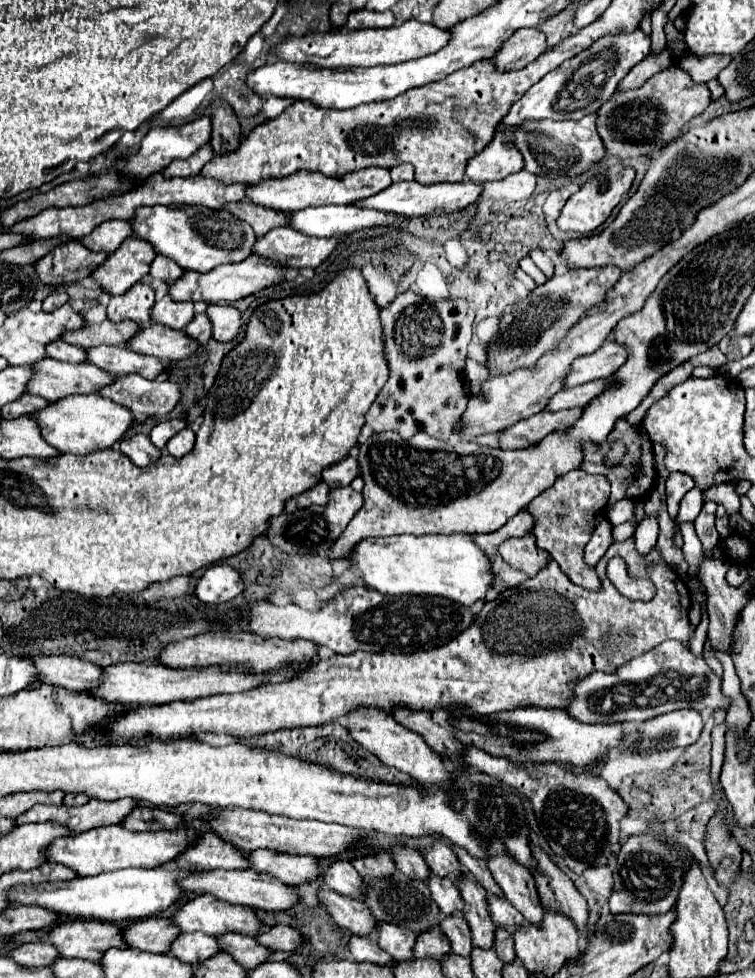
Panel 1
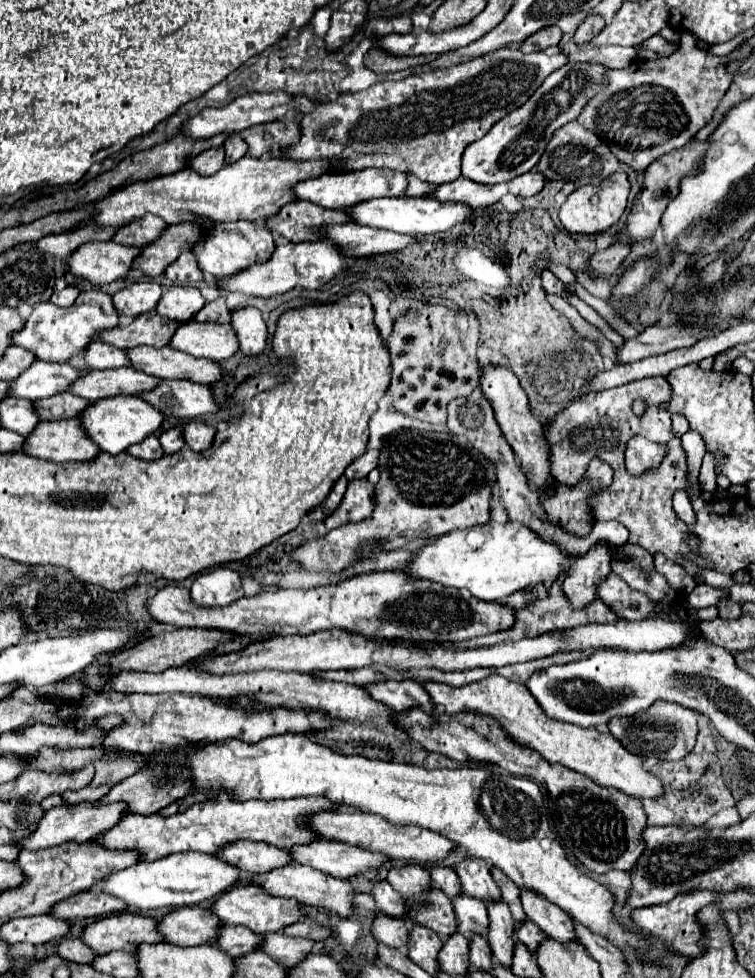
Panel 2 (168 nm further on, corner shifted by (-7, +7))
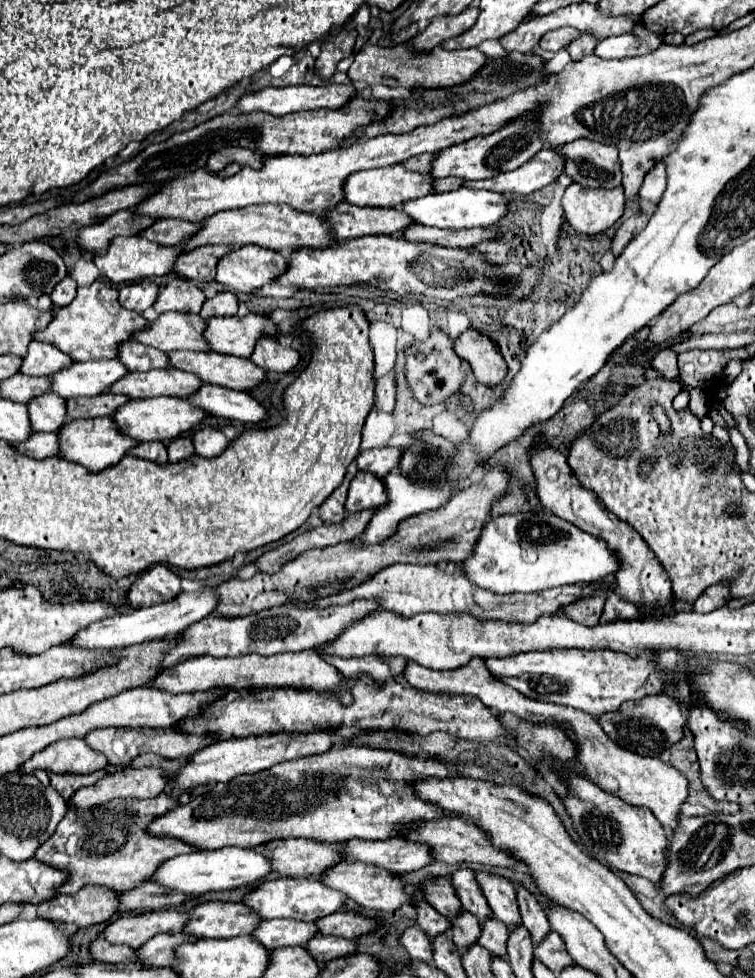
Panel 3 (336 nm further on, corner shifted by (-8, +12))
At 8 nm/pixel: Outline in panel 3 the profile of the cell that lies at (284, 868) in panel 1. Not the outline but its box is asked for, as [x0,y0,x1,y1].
[345,838,433,874]

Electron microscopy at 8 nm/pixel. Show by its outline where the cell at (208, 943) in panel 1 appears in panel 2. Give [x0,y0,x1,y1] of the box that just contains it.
[218,925,262,957]

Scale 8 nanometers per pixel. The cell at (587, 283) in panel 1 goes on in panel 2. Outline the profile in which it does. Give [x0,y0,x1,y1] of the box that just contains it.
[590,241,630,277]

